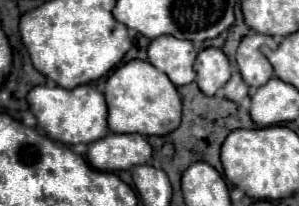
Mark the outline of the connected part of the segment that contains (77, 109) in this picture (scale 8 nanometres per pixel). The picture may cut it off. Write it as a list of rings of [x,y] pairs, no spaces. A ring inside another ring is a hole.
[[[92,84],[76,86],[72,90],[60,88],[60,86],[34,86],[28,92],[28,104],[32,114],[38,120],[38,126],[56,142],[62,144],[90,144],[96,142],[98,138],[104,138],[108,134],[108,108],[104,94],[96,90]]]

